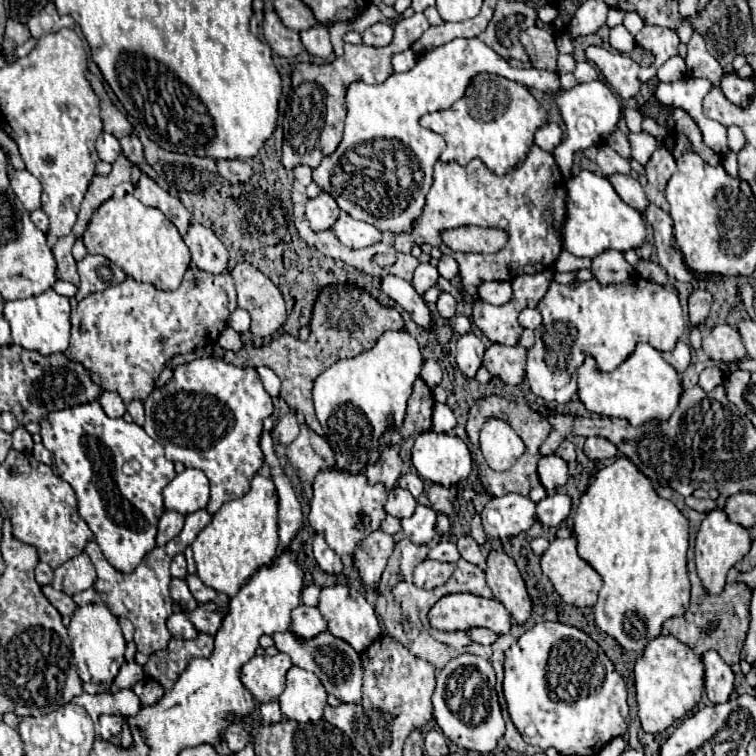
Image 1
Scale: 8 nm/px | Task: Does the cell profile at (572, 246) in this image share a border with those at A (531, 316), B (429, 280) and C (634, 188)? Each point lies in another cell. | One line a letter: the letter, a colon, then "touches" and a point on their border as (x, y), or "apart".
A: apart
B: apart
C: touches (621, 198)

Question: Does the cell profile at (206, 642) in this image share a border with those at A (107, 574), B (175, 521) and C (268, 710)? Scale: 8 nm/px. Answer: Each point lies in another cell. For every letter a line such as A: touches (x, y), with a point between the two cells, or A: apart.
A: touches (160, 648)
B: apart
C: apart

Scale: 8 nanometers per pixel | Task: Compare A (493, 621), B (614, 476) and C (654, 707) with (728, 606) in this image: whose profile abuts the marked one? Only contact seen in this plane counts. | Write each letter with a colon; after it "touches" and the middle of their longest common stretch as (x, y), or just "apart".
A: apart
B: touches (662, 624)
C: touches (693, 650)

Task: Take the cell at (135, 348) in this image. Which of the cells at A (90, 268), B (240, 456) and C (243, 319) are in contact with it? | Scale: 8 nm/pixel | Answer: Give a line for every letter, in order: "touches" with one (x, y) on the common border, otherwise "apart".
A: touches (96, 291)
B: touches (150, 393)
C: touches (230, 315)

